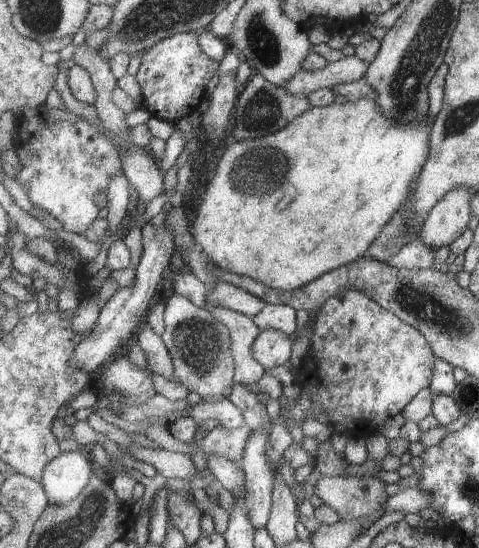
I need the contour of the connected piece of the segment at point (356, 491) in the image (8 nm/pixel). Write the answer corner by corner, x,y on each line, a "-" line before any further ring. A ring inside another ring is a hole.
376,470
368,476
329,476
322,475
314,485
314,493
322,499
325,505
334,508
340,514
340,521
366,520
365,528
372,526
386,513
386,504
390,499
386,486
388,483
380,480

